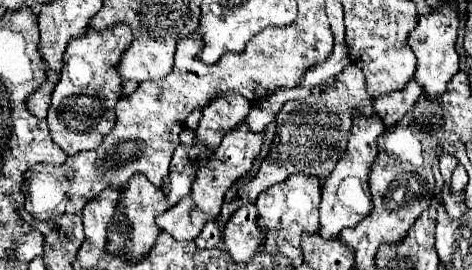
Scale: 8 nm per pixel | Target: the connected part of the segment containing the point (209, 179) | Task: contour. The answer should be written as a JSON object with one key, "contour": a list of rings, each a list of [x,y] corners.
{"contour":[[[240,122],[238,126],[228,130],[226,136],[222,138],[222,144],[220,144],[218,152],[210,160],[210,164],[198,170],[190,194],[186,198],[182,198],[176,206],[172,206],[170,210],[166,210],[164,214],[160,214],[156,218],[156,224],[160,226],[160,230],[168,232],[176,240],[194,240],[208,220],[218,218],[226,190],[236,180],[244,178],[252,170],[254,160],[260,154],[262,140],[264,140],[264,130],[262,132],[252,132],[252,130],[248,130],[248,126],[244,126],[244,122]]]}

